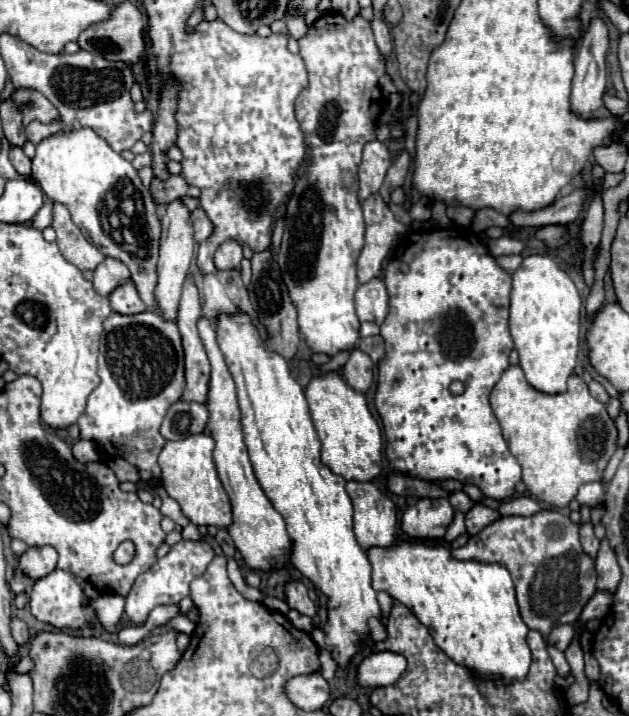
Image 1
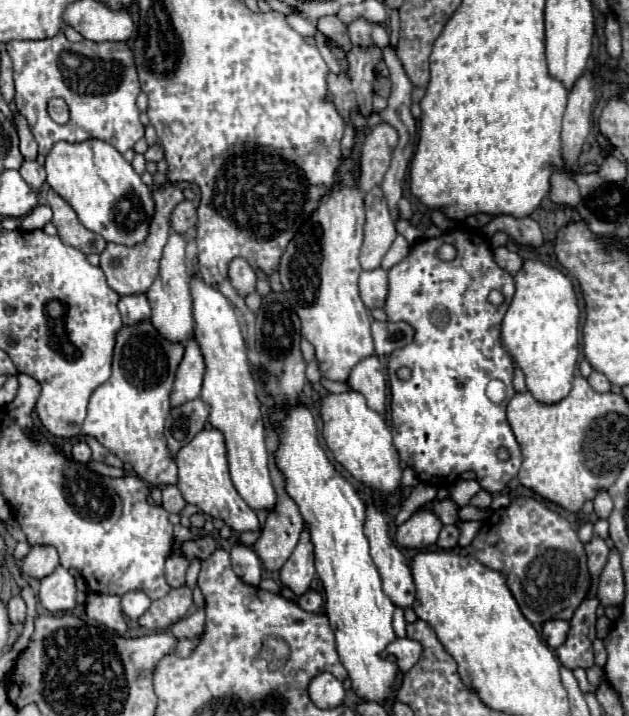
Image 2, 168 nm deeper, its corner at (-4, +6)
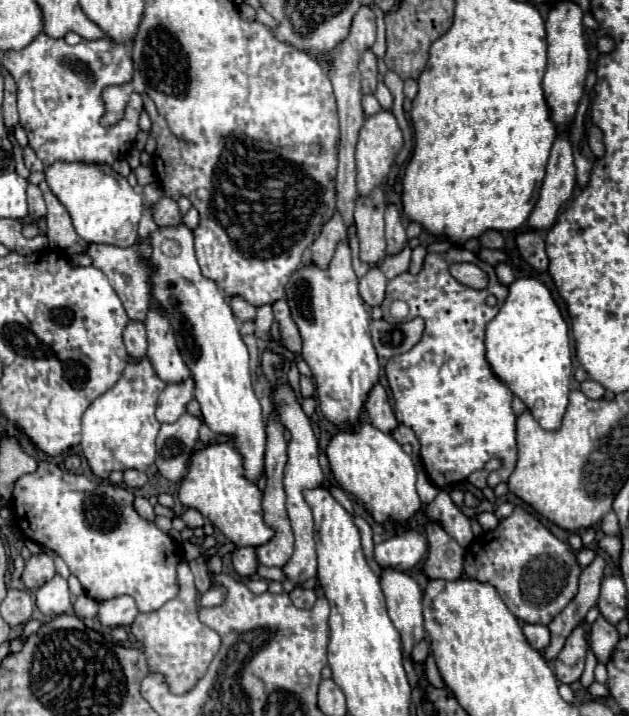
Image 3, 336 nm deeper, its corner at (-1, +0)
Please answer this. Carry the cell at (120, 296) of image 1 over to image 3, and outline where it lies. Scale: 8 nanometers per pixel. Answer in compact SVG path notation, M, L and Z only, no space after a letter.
M130 322L124 330L124 344L126 344L126 350L128 350L128 358L132 362L140 362L144 356L146 356L146 330L144 330L144 324L142 322Z

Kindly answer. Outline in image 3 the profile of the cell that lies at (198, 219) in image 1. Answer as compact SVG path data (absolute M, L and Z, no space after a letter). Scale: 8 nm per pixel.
M162 196L152 206L152 216L154 216L154 222L158 226L172 226L172 224L180 224L182 222L178 204L172 198L168 198L168 196Z

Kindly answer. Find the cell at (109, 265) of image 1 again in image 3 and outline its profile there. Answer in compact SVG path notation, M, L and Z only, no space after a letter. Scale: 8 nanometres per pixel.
M148 184L148 186L144 186L144 192L142 192L142 194L144 194L146 210L144 210L144 216L142 216L142 220L140 220L140 242L134 244L134 246L130 246L130 248L118 248L118 246L110 246L110 244L90 244L88 250L86 250L86 254L92 258L92 264L94 264L96 268L100 268L100 270L108 276L112 288L116 290L116 294L120 296L120 300L122 300L122 304L124 304L124 308L126 308L126 312L128 312L130 320L138 320L138 322L144 322L144 318L146 318L146 314L148 314L148 310L150 310L150 292L148 292L150 268L144 266L138 256L140 256L140 252L142 252L142 254L148 254L148 252L150 252L148 236L150 236L150 232L154 232L154 230L158 228L158 226L154 224L154 220L152 220L152 212L150 212L150 210L152 210L152 204L154 204L156 200L160 200L162 188L160 188L158 184Z

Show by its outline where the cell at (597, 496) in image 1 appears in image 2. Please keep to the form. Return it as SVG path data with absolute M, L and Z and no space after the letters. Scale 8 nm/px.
M599 490L595 500L593 500L593 506L595 506L595 514L599 518L607 518L611 514L611 508L613 508L613 502L611 502L611 496L607 490Z

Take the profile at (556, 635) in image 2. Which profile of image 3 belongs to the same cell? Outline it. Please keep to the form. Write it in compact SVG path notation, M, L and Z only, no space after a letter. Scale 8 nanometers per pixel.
M524 624L524 626L522 626L522 632L524 632L526 642L528 642L534 650L542 650L542 648L548 646L550 632L548 632L546 626L542 626L542 624Z

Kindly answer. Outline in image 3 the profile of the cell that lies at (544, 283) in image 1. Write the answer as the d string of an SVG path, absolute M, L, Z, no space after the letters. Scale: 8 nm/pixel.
M520 278L510 284L504 306L486 326L486 360L494 376L526 404L544 430L560 428L572 378L568 324L550 290L536 278Z

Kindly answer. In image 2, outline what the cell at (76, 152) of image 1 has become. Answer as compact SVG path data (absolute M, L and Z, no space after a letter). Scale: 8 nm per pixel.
M97 138L75 144L61 140L47 154L45 170L47 184L71 204L87 230L123 246L135 246L147 238L155 214L151 188L109 142Z

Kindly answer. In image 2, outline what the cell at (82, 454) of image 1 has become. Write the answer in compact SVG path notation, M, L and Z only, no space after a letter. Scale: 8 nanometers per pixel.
M77 442L71 450L71 456L77 460L77 462L83 462L87 464L91 460L91 448L85 444L85 442Z

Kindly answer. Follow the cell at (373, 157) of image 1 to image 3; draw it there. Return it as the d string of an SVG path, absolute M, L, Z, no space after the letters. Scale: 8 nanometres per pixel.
M380 110L378 114L372 114L364 120L364 126L360 128L360 138L356 144L356 170L358 170L358 192L360 196L366 196L372 188L380 186L380 182L390 172L396 154L404 146L402 130L396 122L396 116L392 110Z

